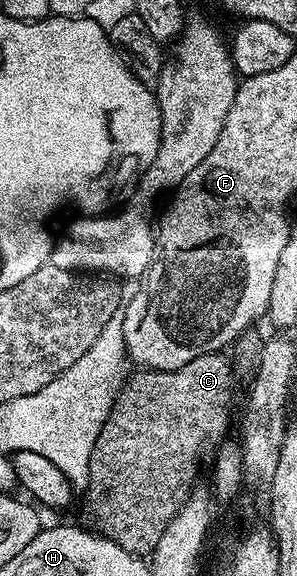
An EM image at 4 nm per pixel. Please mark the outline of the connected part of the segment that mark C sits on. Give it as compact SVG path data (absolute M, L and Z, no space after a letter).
M224 354L195 357L183 369L150 371L137 369L129 375L121 394L114 401L110 416L95 441L91 453L89 519L92 530L104 539L115 541L132 555L152 556L155 545L189 495L198 486L197 466L209 446L221 443L229 427L229 406L233 403L233 364Z

